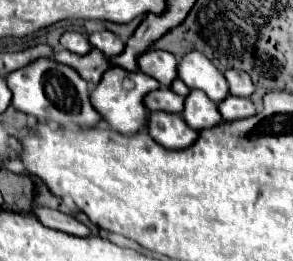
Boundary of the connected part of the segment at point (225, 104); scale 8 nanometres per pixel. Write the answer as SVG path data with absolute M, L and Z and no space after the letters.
M231 94L223 102L219 102L217 106L219 106L223 120L227 120L227 122L255 114L255 106L249 98L237 98L237 96L231 96Z

